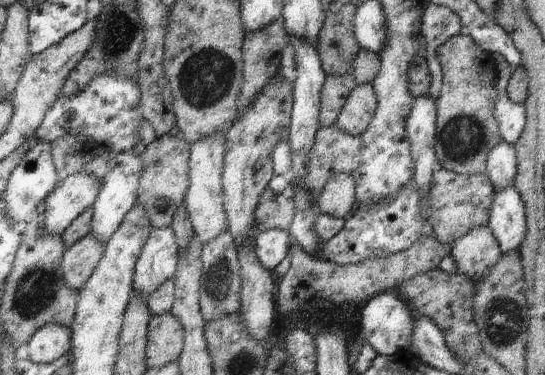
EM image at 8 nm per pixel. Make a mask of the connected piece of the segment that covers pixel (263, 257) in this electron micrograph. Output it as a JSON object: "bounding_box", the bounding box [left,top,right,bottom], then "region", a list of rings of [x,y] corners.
{"bounding_box":[254,229,290,272],"region":[[[280,229],[257,233],[254,241],[254,252],[263,267],[273,272],[273,269],[287,257],[290,236],[288,231]]]}

